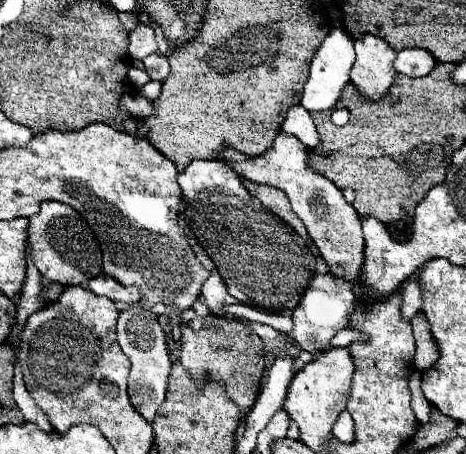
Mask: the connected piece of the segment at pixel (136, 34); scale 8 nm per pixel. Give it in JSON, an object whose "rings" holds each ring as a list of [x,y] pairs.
{"rings":[[[138,22],[136,28],[130,30],[130,58],[144,60],[148,54],[154,54],[156,50],[158,50],[158,46],[154,40],[152,26]]]}

